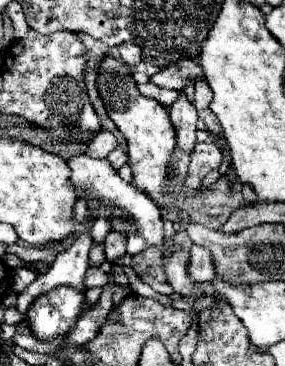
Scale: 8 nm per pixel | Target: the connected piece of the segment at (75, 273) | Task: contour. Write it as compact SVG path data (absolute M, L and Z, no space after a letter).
M84 232L82 236L78 236L78 240L64 252L58 254L56 262L50 266L50 270L46 274L40 274L24 292L18 294L18 306L16 310L20 314L28 312L28 304L58 288L58 286L70 286L78 292L84 292L84 278L86 278L86 270L88 270L88 252L92 248L92 240L90 240L90 232Z

